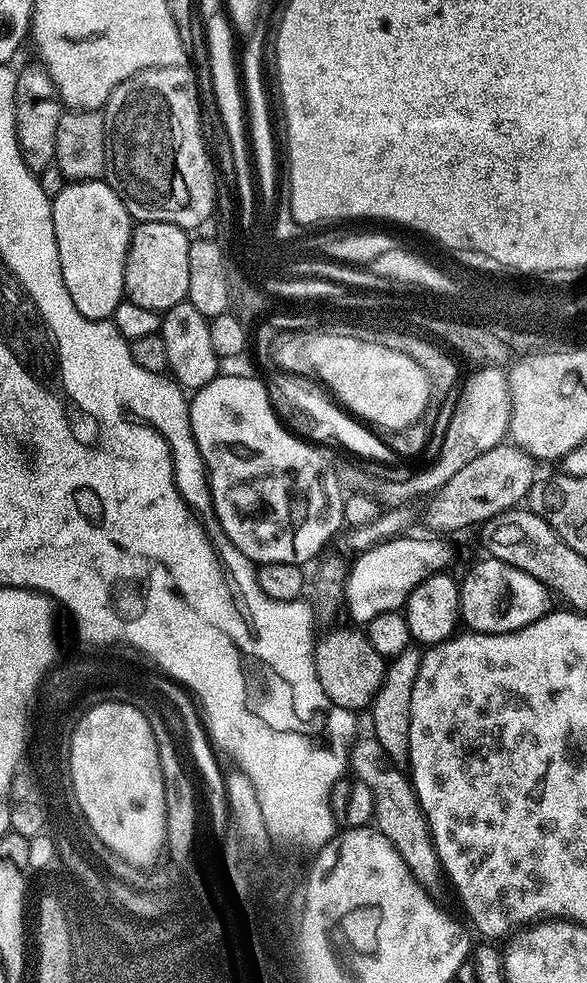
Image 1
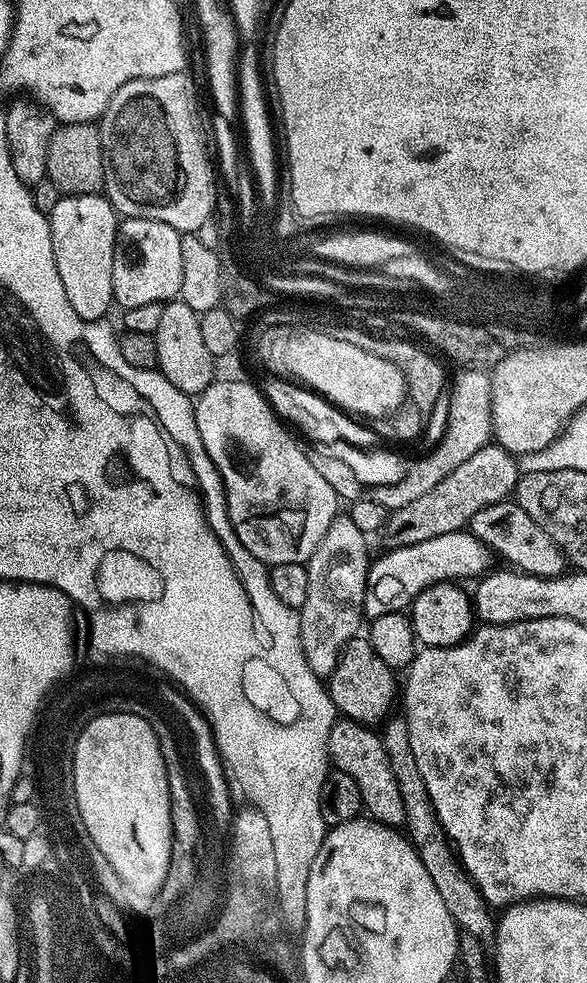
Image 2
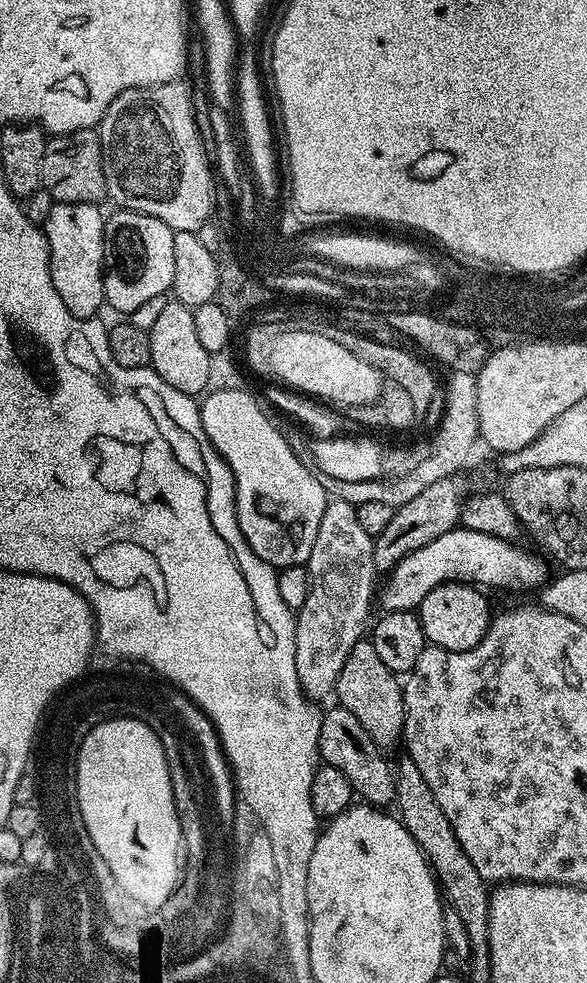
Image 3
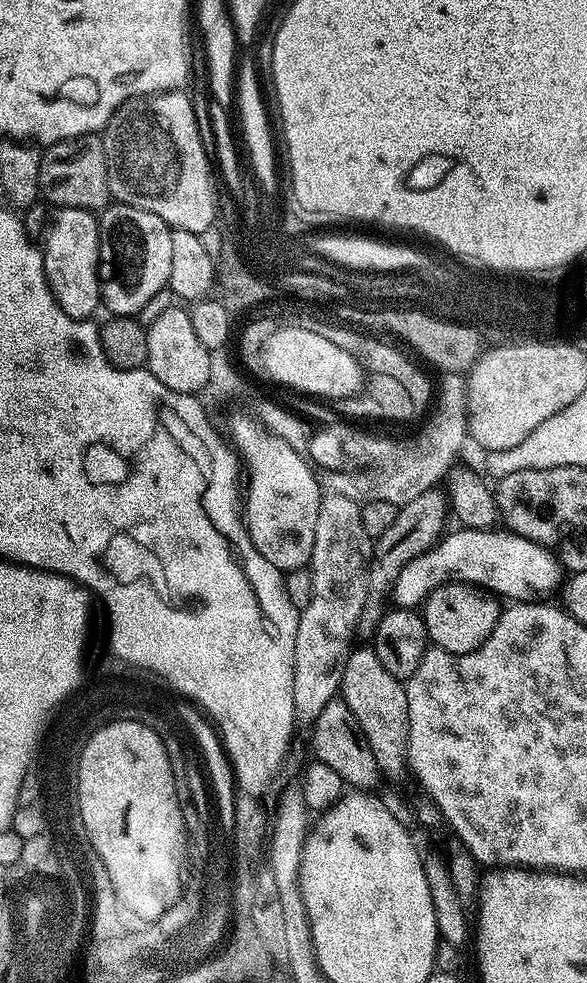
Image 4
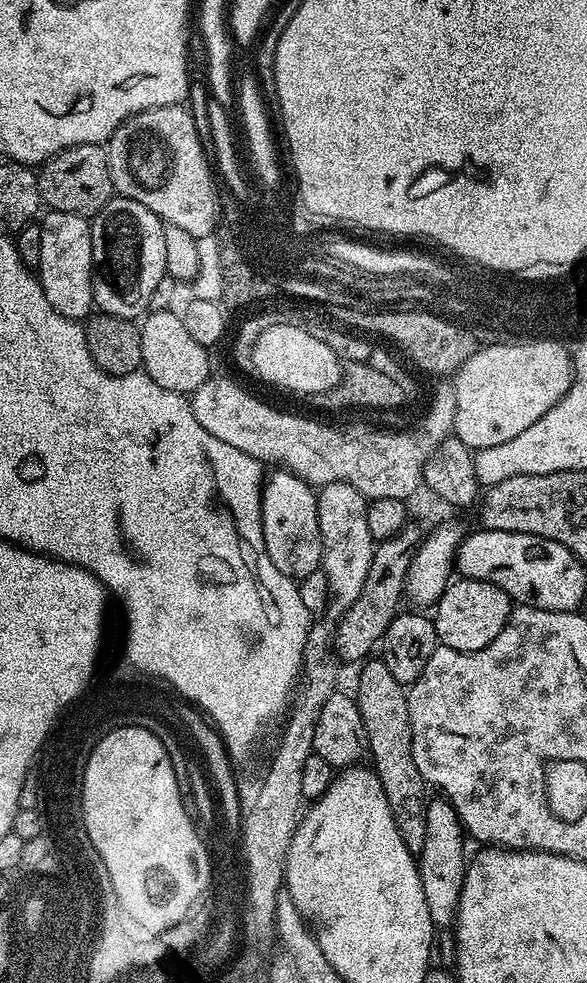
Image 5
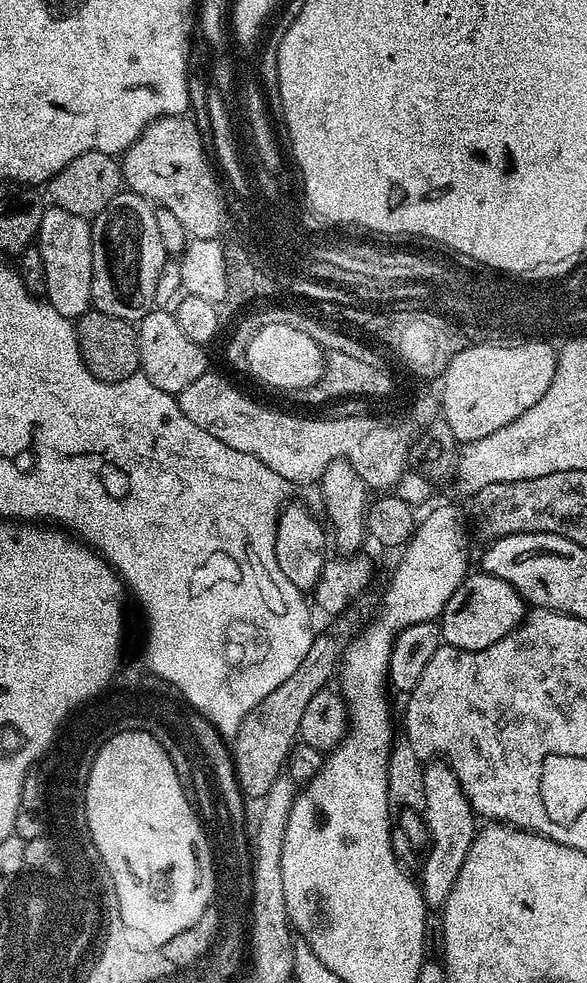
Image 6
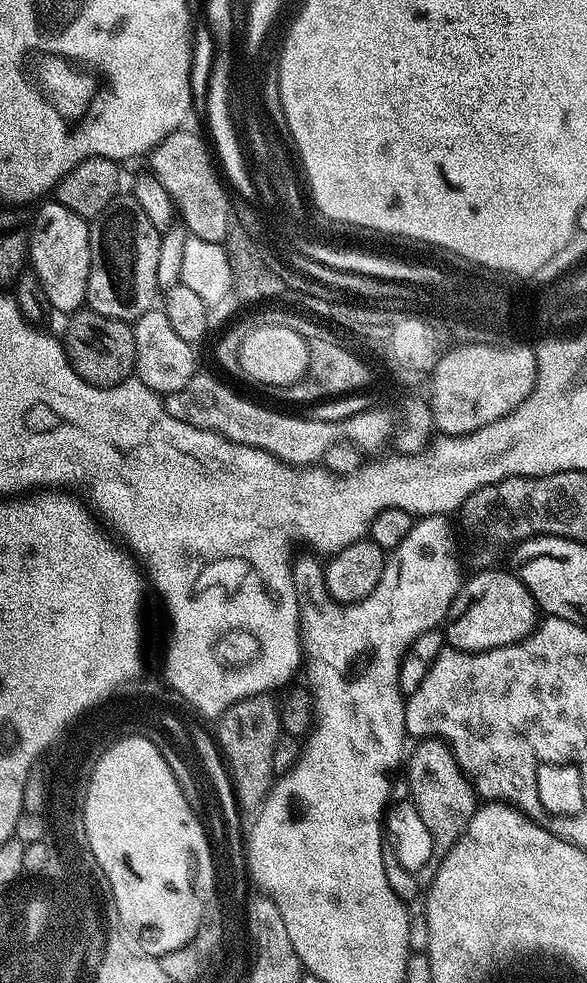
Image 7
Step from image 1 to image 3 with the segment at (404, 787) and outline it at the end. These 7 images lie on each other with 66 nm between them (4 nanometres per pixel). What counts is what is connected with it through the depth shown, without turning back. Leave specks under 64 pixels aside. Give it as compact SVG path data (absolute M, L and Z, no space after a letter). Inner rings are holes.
M334 706L329 712L323 713L320 722L320 758L321 761L346 774L346 778L352 784L353 793L357 797L363 798L373 806L388 806L396 799L396 778L393 765L388 765L388 760L382 749L371 740L370 734L362 728L362 723L358 722L350 710L341 706Z

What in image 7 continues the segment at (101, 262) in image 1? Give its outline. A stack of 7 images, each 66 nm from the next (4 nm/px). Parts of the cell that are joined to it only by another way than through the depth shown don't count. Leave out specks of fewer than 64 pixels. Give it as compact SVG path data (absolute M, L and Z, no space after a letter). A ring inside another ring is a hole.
M55 202L41 203L30 224L28 259L30 268L44 284L48 303L63 314L81 311L88 298L90 274L89 221Z

